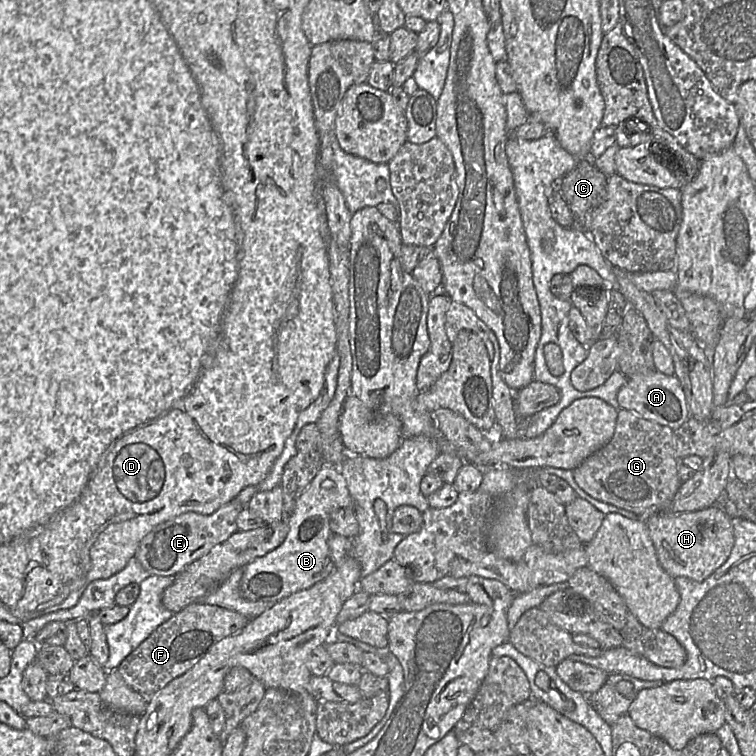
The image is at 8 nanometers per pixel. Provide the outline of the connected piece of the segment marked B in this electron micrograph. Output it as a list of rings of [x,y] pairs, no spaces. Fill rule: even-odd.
[[[324,463],[297,500],[292,513],[286,516],[289,532],[284,542],[266,555],[256,558],[243,567],[240,582],[242,597],[254,602],[276,603],[294,593],[311,588],[327,578],[335,569],[329,547],[329,539],[333,534],[329,525],[330,516],[334,511],[346,508],[353,508],[353,499],[348,491],[345,478],[338,466]]]

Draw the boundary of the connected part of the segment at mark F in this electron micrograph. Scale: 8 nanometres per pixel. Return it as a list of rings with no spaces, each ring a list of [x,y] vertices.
[[[193,603],[156,628],[117,667],[124,682],[149,702],[175,678],[193,668],[219,641],[242,630],[250,619],[218,606]]]

